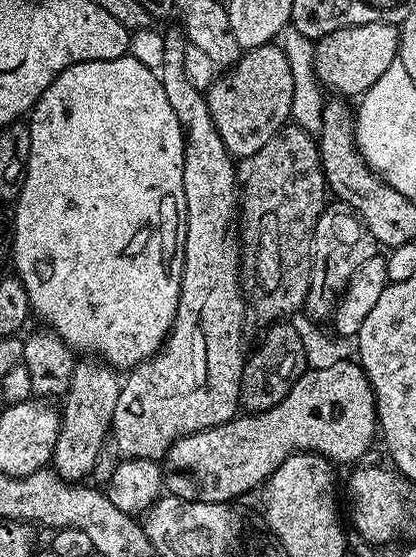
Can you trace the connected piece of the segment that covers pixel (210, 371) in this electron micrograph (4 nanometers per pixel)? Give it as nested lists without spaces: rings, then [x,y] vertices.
[[[181,30],[165,32],[162,35],[164,41],[164,65],[160,68],[160,78],[164,85],[164,93],[168,96],[168,102],[176,112],[180,121],[180,129],[184,137],[184,197],[186,198],[186,240],[184,241],[184,261],[182,262],[182,280],[180,281],[180,301],[176,309],[174,324],[170,326],[170,333],[166,342],[150,358],[139,363],[136,367],[129,368],[130,375],[121,380],[120,401],[116,401],[116,413],[114,414],[114,425],[112,428],[112,444],[118,450],[122,459],[152,459],[161,460],[170,447],[180,437],[188,437],[197,431],[212,429],[216,425],[224,425],[230,419],[235,418],[240,411],[240,400],[242,398],[242,371],[246,367],[248,358],[248,347],[246,351],[246,315],[248,316],[248,304],[242,289],[240,278],[240,239],[236,234],[236,220],[240,215],[240,175],[236,170],[235,160],[228,153],[224,141],[220,141],[220,133],[216,133],[216,125],[210,116],[208,101],[205,94],[192,81],[186,72],[186,48],[188,39]]]

